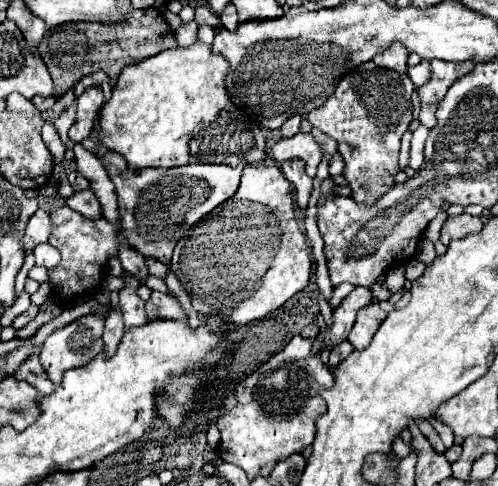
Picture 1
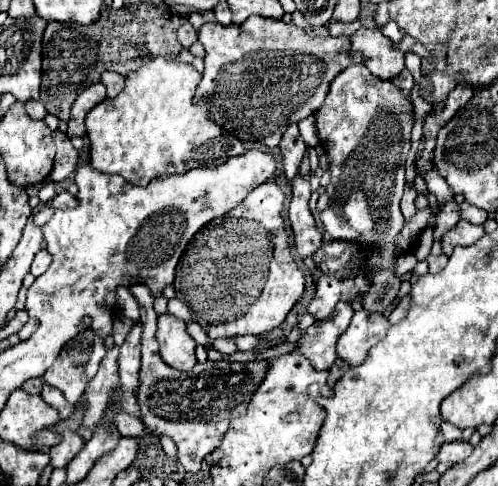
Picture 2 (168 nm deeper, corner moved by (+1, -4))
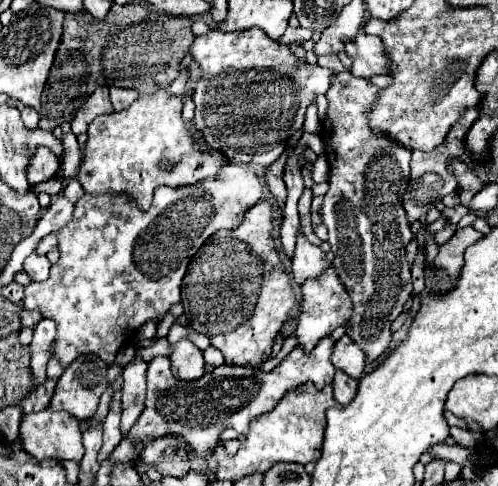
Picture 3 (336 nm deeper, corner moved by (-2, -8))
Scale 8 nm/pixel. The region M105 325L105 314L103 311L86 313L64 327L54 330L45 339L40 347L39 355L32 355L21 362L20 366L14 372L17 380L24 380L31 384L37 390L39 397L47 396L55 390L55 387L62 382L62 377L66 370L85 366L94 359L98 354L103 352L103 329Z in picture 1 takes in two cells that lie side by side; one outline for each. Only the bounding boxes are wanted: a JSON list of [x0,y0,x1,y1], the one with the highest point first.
[[39,310,105,387],[14,355,55,397]]

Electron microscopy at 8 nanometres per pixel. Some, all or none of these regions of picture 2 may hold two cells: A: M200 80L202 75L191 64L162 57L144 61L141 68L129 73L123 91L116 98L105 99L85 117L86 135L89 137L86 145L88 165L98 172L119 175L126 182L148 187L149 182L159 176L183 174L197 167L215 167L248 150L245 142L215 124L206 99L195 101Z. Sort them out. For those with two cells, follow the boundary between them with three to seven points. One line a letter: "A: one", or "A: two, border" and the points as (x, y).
A: one

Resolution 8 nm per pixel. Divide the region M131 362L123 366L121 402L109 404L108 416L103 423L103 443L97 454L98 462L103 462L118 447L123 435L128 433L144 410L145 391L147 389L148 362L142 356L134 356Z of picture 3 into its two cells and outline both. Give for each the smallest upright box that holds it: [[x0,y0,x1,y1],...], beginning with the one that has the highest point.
[[120,356,148,434],[97,401,124,462]]

